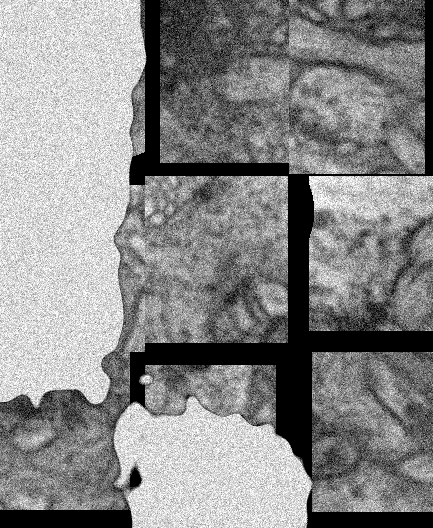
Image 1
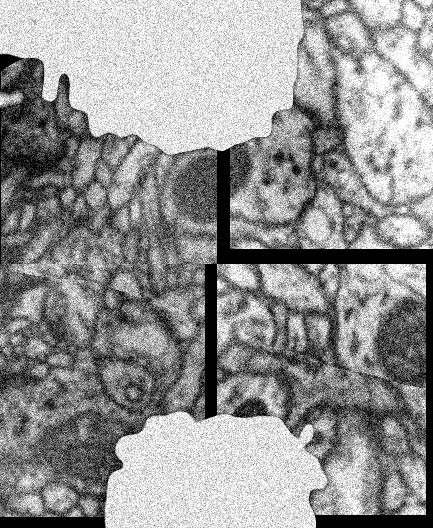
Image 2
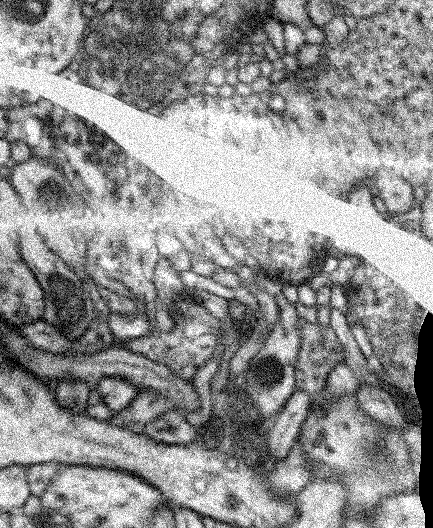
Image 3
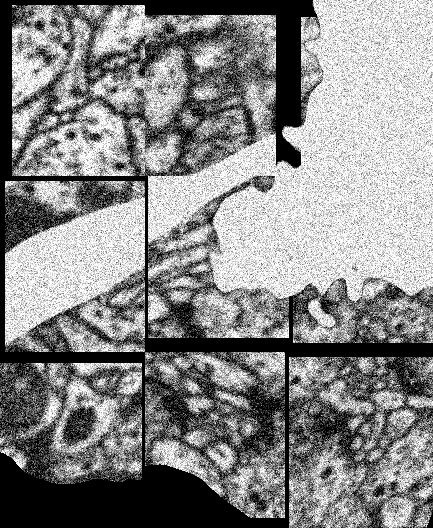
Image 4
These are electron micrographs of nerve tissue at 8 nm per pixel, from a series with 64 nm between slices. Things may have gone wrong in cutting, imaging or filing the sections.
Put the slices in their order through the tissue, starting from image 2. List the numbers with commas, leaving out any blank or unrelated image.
2, 4, 1, 3

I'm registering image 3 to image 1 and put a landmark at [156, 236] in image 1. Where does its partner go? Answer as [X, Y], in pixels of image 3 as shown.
[259, 102]

